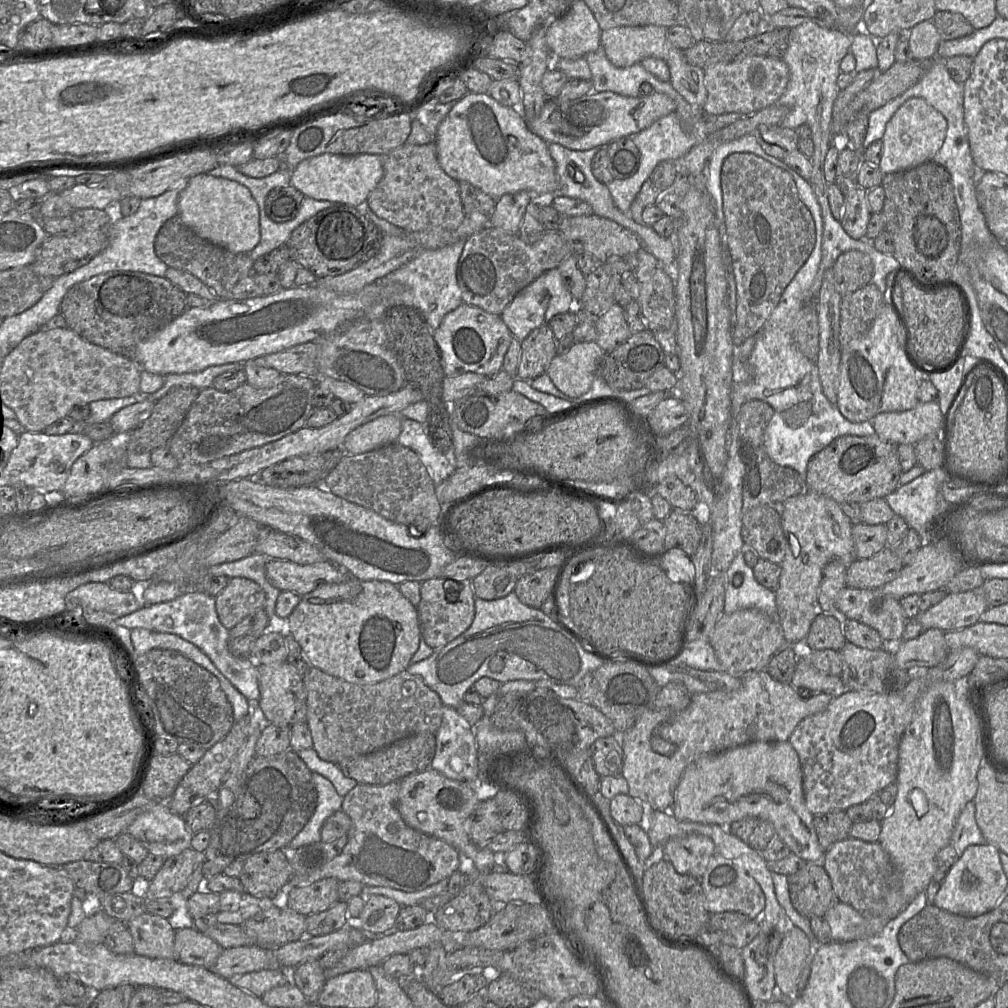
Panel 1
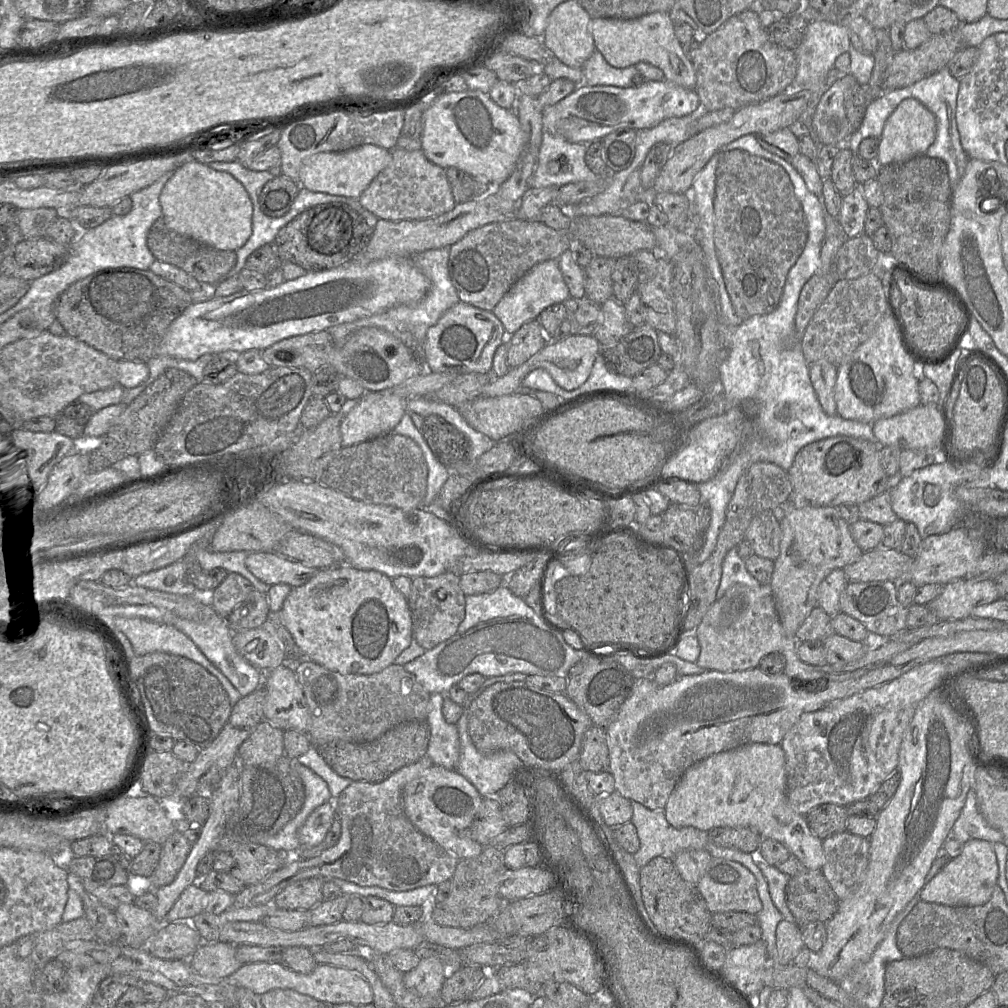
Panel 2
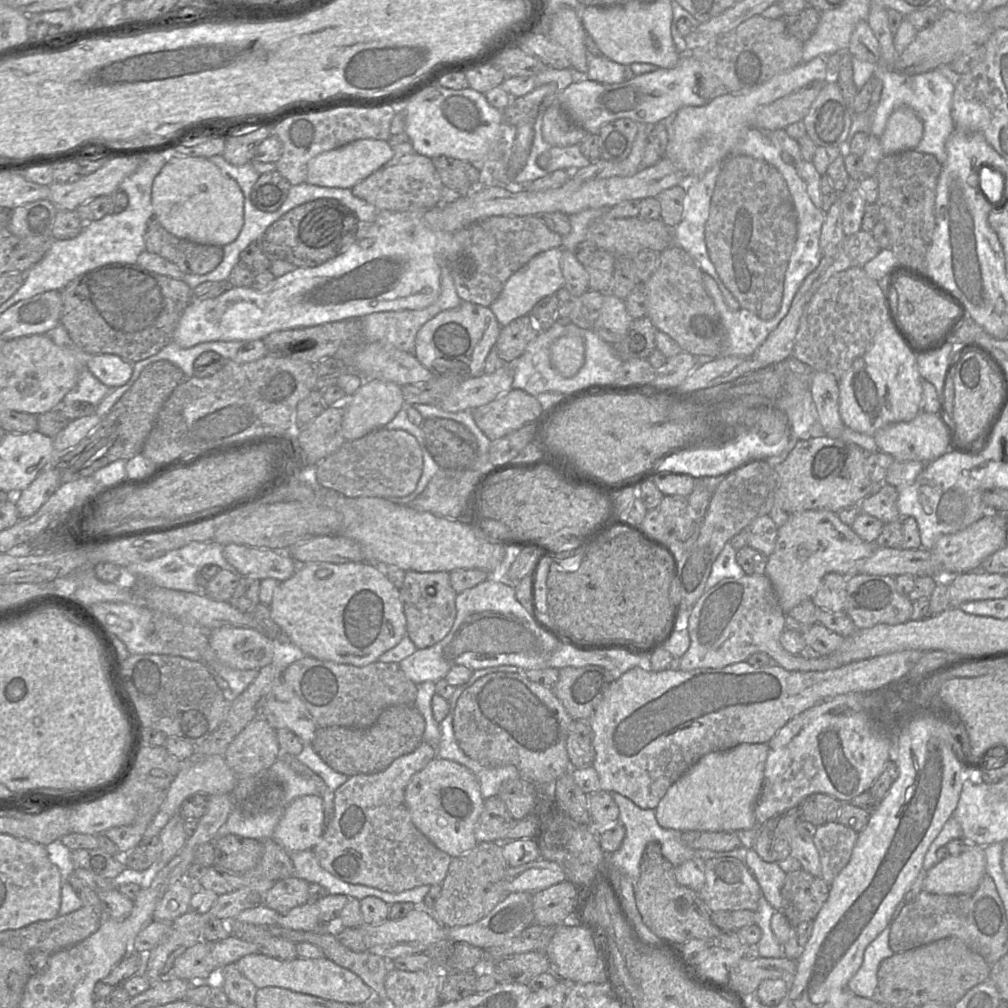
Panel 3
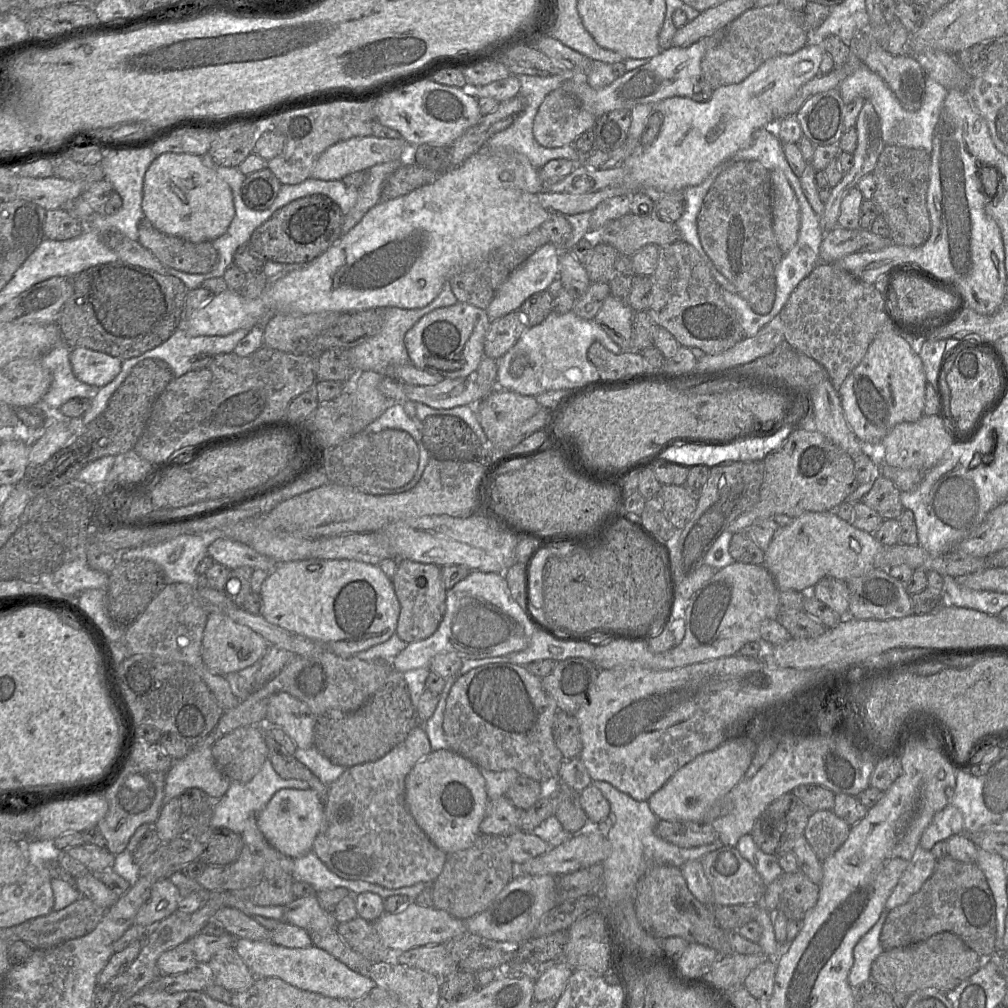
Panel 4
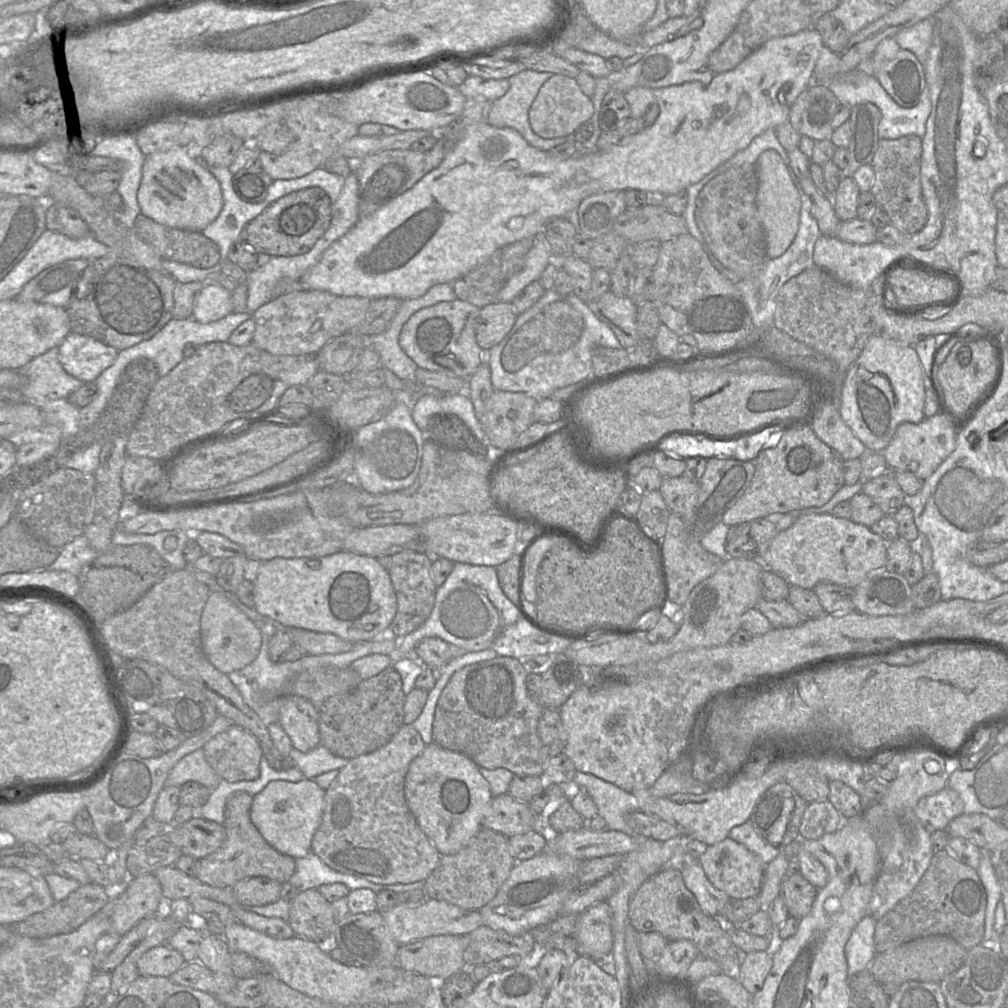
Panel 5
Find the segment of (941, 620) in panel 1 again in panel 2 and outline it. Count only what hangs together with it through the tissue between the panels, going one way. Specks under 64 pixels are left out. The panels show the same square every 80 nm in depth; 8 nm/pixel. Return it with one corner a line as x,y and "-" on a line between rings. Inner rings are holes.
961,578
942,586
941,595
928,604
940,620
961,620
971,616
974,608
999,598
995,580

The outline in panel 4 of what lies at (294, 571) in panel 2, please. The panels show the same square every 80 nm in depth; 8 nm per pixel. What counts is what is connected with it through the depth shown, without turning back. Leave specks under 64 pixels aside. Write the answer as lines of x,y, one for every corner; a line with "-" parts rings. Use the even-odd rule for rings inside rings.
226,537
214,539
209,544
207,553
207,556
212,558
214,562
222,564
230,570
249,567
252,570
260,569
269,573
278,563
248,545

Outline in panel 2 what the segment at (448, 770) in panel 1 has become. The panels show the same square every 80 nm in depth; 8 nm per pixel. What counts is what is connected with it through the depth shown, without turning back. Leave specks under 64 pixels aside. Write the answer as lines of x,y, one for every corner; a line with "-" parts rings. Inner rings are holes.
431,693
427,723
430,728
427,755
433,764
456,770
459,760
459,733
455,724
448,723
442,714
443,695

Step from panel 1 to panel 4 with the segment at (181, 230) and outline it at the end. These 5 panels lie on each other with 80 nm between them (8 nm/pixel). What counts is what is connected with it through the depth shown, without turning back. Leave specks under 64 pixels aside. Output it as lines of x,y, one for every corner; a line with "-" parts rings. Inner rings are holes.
143,219
138,227
137,242
163,265
192,274
205,274
215,269
219,253
211,241
191,242
169,235

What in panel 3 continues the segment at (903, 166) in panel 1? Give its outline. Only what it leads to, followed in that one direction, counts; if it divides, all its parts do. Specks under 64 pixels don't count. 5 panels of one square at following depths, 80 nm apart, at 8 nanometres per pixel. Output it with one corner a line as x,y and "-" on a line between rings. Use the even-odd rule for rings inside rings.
900,107
889,116
885,129
879,137
884,155
912,150
923,135
923,124
915,112
908,107

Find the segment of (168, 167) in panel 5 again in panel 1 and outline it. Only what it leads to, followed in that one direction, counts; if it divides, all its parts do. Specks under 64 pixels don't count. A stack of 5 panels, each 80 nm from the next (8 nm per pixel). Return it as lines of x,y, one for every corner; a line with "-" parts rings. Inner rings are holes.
211,173
195,175
183,184
177,216
199,237
235,254
249,254
260,241
259,208
251,192

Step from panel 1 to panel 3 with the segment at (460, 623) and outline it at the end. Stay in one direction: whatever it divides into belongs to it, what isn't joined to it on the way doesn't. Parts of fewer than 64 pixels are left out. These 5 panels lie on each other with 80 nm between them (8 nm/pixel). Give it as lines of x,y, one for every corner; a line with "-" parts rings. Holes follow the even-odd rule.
406,571
399,594
406,617
406,636
417,649
433,646
447,636
456,618
457,596
448,572

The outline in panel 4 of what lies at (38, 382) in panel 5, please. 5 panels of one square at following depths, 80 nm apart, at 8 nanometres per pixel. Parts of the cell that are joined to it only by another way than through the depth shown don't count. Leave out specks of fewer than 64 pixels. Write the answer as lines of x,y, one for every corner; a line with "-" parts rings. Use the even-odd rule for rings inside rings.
55,344
41,357
43,366
51,374
51,384
41,402
60,409
68,400
75,397
93,399
99,387
80,381
73,373
70,362
71,347

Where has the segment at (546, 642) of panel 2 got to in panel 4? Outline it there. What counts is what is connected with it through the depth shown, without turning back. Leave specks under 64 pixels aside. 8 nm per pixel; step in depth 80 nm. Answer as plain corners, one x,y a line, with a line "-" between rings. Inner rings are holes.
471,571
465,579
446,592
446,611
434,634
425,640
408,643
406,648
391,660
391,664
396,671
404,673
413,669
428,668
430,661
442,653
455,653
462,660
504,657
526,649
535,629
538,630
529,621
526,612
512,598
504,574

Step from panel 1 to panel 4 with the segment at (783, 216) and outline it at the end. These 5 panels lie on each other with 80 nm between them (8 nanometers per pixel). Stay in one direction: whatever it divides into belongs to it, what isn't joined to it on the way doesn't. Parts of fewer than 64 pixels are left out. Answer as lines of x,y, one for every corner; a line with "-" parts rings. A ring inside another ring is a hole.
753,160
735,161
728,166
706,194
697,217
697,228
701,245
717,270
735,286
754,312
768,314
776,297
775,270
785,255
773,232
770,171

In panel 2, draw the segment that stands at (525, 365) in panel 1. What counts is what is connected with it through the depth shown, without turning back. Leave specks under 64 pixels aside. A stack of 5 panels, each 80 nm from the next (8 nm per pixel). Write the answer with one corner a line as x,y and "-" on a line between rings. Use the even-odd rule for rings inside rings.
537,320
523,324
515,333
508,335
507,364
517,367
527,361
547,344
547,336

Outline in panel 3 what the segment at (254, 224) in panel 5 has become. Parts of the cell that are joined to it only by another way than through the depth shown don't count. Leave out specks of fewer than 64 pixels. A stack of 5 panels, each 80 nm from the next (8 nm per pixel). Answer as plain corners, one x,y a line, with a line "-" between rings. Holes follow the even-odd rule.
321,198
301,204
280,217
265,231
261,247
271,261
282,260
297,267
321,265
343,252
356,238
361,222
334,199

